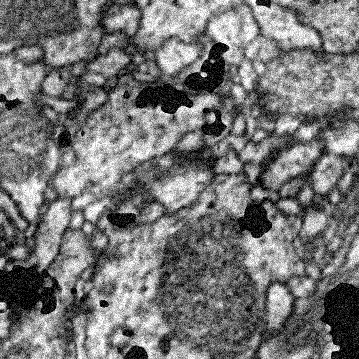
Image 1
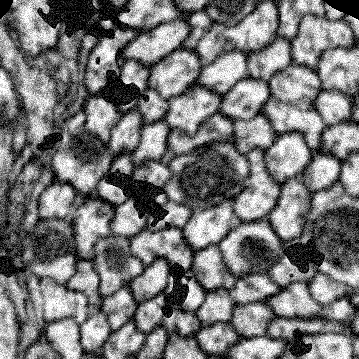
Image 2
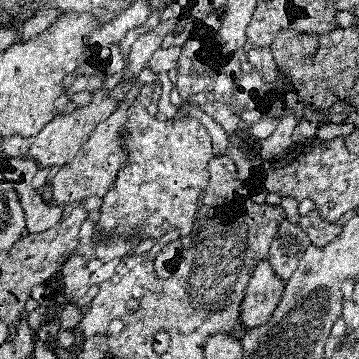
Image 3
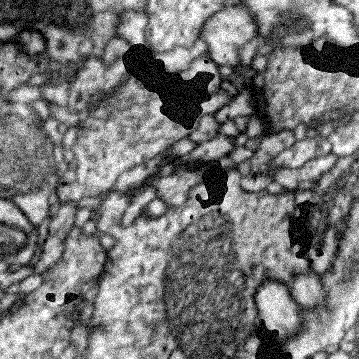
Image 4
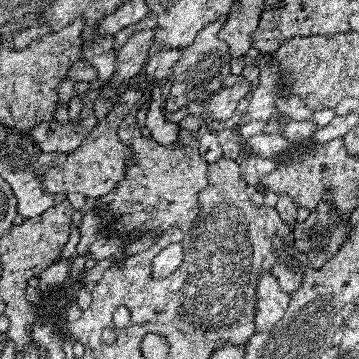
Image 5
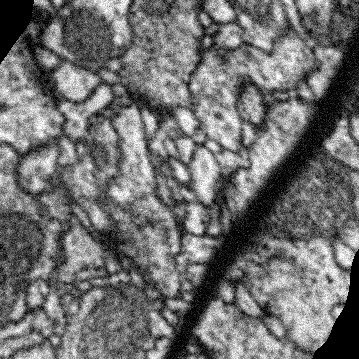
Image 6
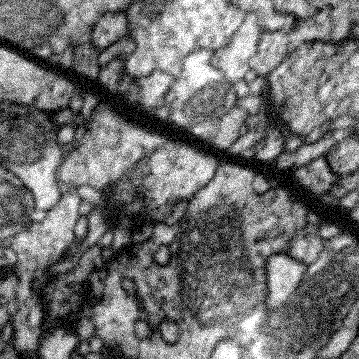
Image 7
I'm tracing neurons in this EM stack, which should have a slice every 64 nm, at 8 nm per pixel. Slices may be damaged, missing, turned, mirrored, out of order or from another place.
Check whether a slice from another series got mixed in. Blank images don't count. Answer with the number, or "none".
2

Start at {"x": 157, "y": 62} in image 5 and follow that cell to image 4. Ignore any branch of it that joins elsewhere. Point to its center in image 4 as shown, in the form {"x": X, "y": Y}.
{"x": 179, "y": 59}

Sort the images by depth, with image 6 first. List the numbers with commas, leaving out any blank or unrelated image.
6, 4, 1, 7, 5, 3

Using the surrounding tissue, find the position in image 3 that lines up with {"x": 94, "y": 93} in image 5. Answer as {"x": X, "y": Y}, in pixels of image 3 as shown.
{"x": 102, "y": 84}

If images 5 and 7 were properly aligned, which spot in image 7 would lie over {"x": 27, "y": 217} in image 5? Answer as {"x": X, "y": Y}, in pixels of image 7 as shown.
{"x": 42, "y": 213}

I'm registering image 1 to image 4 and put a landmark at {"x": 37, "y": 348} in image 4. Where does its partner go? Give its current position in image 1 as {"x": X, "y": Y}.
{"x": 48, "y": 344}

